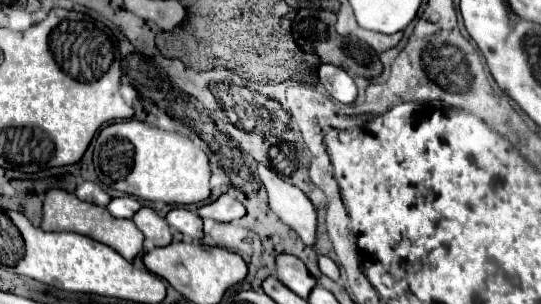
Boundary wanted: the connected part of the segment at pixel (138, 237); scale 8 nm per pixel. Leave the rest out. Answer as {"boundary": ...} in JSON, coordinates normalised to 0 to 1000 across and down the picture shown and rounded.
{"boundary":[[[87,625],[83,664],[79,664],[79,730],[76,730],[76,750],[83,763],[113,763],[113,757],[153,763],[153,776],[168,776],[172,789],[183,789],[187,803],[201,803],[231,855],[246,855],[261,829],[264,783],[268,783],[253,757],[253,743],[246,737],[246,724],[209,717],[190,678],[161,671],[161,664],[146,658],[139,638],[128,638],[120,625]]]}

